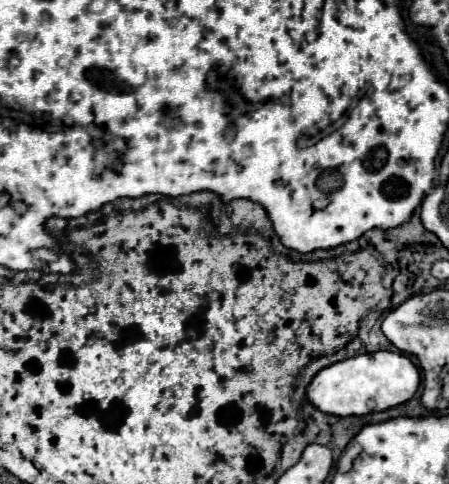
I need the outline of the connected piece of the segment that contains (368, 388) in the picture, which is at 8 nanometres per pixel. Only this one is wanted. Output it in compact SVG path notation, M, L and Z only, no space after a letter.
M376 351L376 353L362 353L320 369L306 387L306 399L318 411L328 415L338 417L366 415L372 411L384 411L388 407L396 407L412 399L418 385L420 385L420 373L406 355L394 351Z

